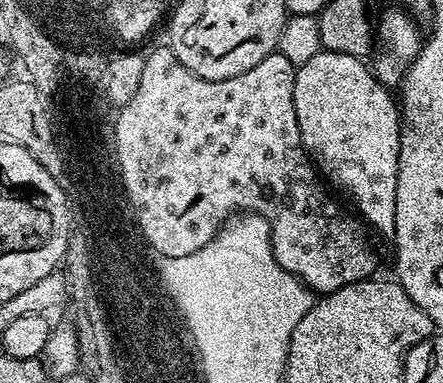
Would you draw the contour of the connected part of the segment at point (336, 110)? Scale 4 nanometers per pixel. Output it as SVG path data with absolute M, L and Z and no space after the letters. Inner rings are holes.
M319 51L312 55L312 59L308 59L308 63L297 66L294 74L296 123L300 127L302 146L306 148L311 162L331 186L339 185L350 196L357 216L375 234L383 233L386 239L390 239L393 238L396 223L400 109L386 93L389 92L374 76L371 66L363 58L347 53Z

